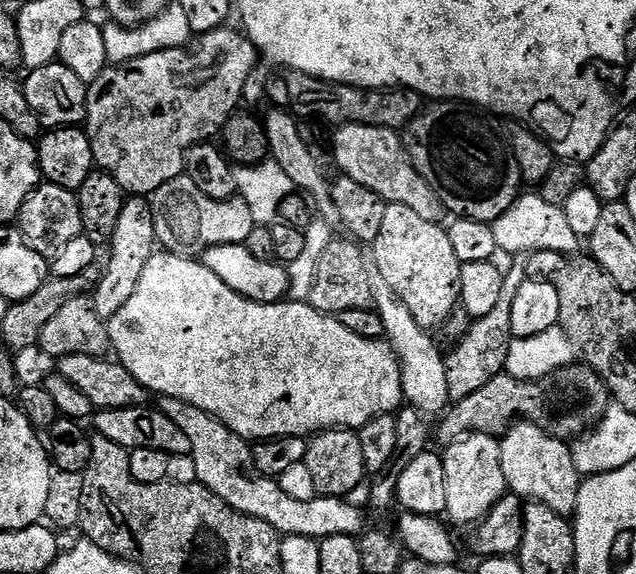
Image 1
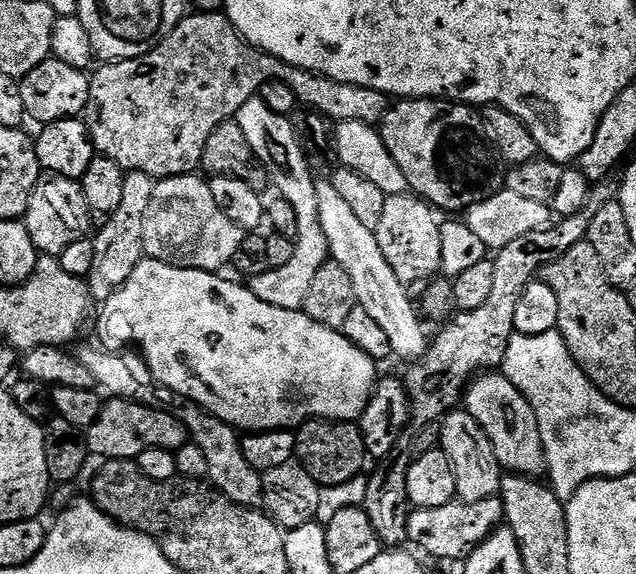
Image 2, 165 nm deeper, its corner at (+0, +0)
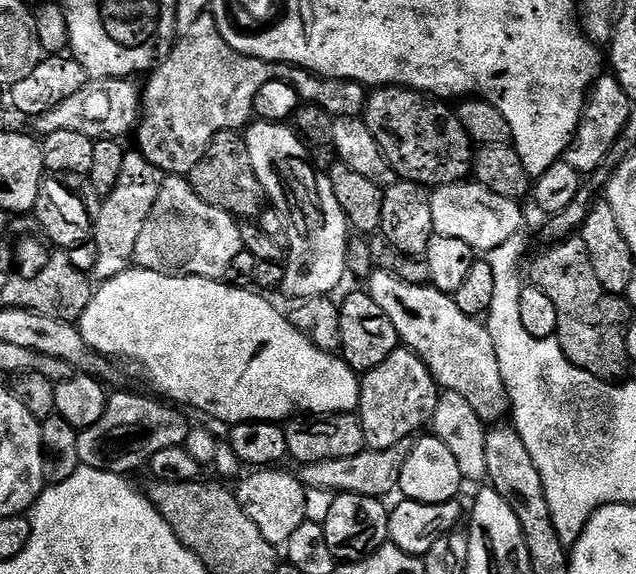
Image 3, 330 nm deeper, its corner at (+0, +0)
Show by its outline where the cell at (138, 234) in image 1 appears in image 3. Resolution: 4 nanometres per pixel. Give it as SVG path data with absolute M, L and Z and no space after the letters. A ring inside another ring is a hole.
M139 150L125 151L122 171L118 174L118 186L110 195L99 201L100 213L94 216L94 243L98 250L98 262L94 262L90 276L93 281L103 282L118 278L134 264L134 246L138 246L138 237L162 186L165 173L159 172Z

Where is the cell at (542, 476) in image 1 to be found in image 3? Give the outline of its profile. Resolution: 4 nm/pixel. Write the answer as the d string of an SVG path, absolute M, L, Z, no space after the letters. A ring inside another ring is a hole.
M373 271L367 277L366 291L378 306L382 306L386 318L394 322L400 343L418 358L422 358L430 374L445 392L462 394L466 402L485 425L492 426L509 415L508 391L502 382L502 370L494 354L494 338L490 338L487 323L477 317L462 314L455 299L449 293L439 292L431 286L407 284L388 272Z

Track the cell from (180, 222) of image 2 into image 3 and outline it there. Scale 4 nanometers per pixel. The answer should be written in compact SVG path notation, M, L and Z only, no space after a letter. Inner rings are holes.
M165 175L154 210L150 210L146 226L142 226L142 234L138 237L138 246L134 246L134 264L154 270L154 274L220 280L230 261L243 251L237 217L210 206L210 202L202 202L185 177Z

